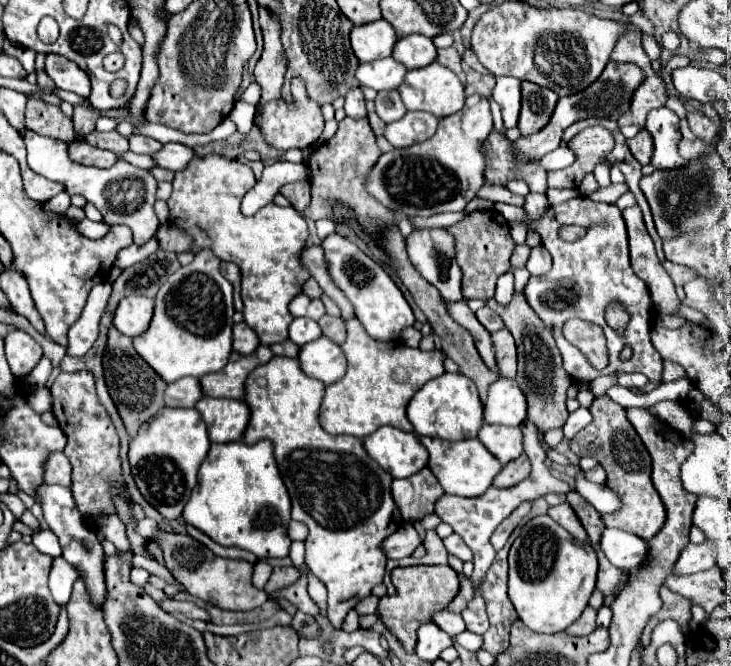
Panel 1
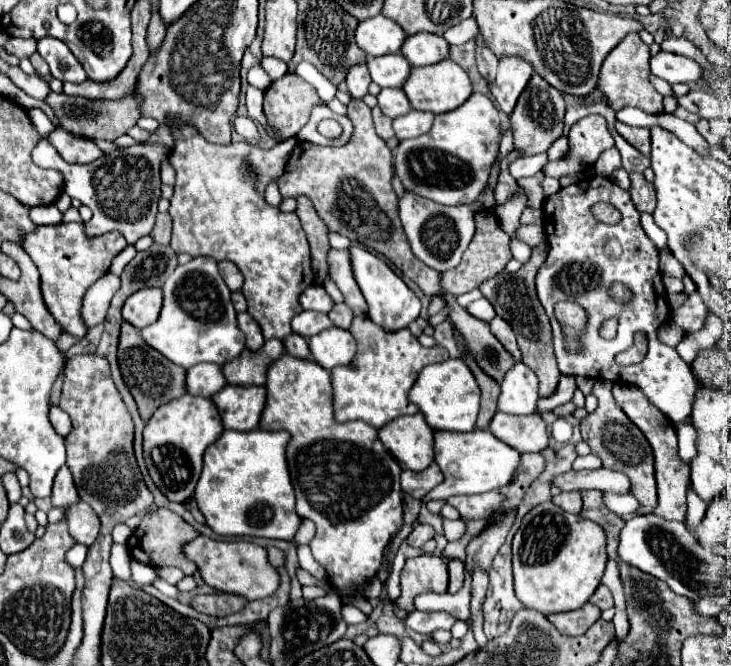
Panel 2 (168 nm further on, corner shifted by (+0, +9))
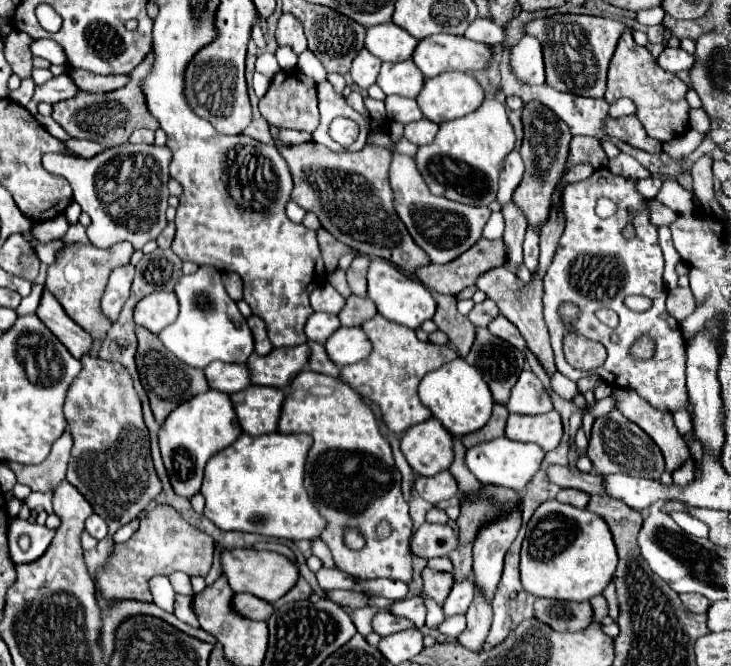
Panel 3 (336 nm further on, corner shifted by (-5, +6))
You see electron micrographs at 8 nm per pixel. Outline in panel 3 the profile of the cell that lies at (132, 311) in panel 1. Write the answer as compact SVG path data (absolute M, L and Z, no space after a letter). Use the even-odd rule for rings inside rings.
M154 292L142 298L134 308L134 322L152 334L158 334L178 316L178 300L174 292Z

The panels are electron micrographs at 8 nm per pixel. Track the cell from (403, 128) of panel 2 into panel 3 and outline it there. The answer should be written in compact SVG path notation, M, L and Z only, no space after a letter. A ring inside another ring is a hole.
M422 118L418 122L410 122L404 126L404 138L410 140L416 146L430 144L438 132L438 124L430 122L428 118Z

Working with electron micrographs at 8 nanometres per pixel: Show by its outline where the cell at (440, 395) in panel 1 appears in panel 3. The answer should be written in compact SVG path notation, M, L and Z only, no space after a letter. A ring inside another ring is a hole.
M456 358L450 364L434 372L428 372L420 380L418 396L420 396L420 402L426 408L430 408L432 416L438 418L442 426L454 436L464 436L464 434L480 430L488 422L492 414L492 404L494 404L494 398L484 378L478 374L478 370L474 370L462 358Z

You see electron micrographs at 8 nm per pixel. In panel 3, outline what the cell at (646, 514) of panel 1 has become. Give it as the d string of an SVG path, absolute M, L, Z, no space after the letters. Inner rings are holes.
M616 408L612 412L608 412L606 416L596 418L586 454L592 460L594 470L598 474L622 472L622 474L630 474L630 476L638 476L638 478L652 478L652 480L660 480L660 476L664 474L664 458L662 458L660 448L652 442L652 438L642 428L638 428L634 422L630 422Z

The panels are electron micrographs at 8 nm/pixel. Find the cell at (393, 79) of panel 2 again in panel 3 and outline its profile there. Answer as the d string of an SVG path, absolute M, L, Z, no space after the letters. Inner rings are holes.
M412 60L404 62L384 62L378 74L376 84L384 90L384 94L398 94L406 98L416 98L424 86L424 74Z

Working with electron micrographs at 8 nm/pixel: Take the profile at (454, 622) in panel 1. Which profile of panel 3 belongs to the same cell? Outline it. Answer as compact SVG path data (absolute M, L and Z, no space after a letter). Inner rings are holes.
M414 596L414 598L408 598L408 600L398 600L392 604L390 612L394 612L394 616L404 616L404 618L410 618L416 628L422 628L424 626L424 618L426 618L426 606L424 606L424 600L420 596Z

